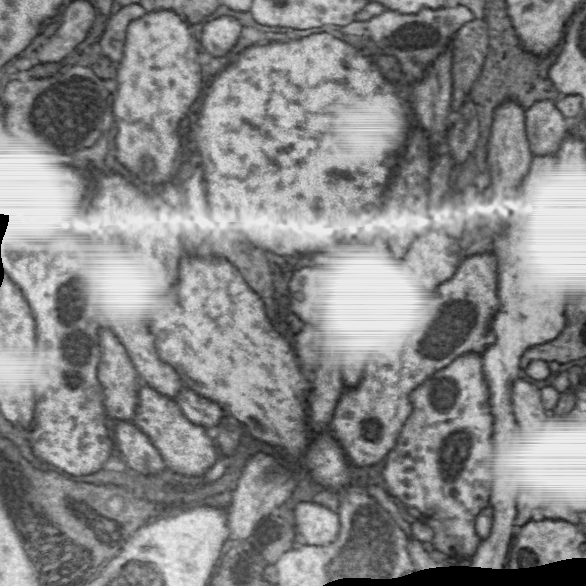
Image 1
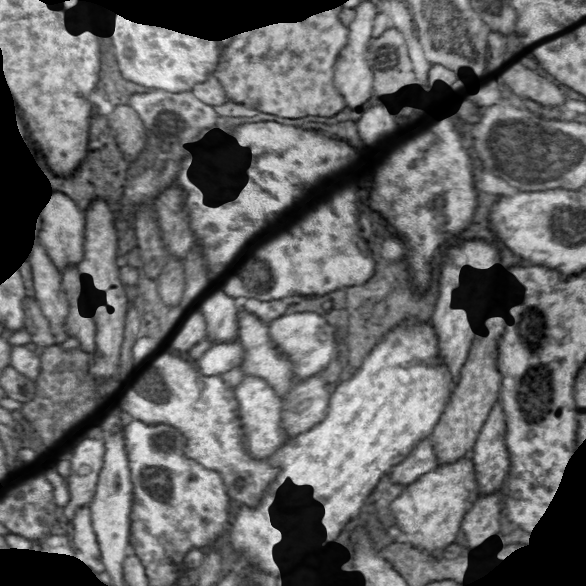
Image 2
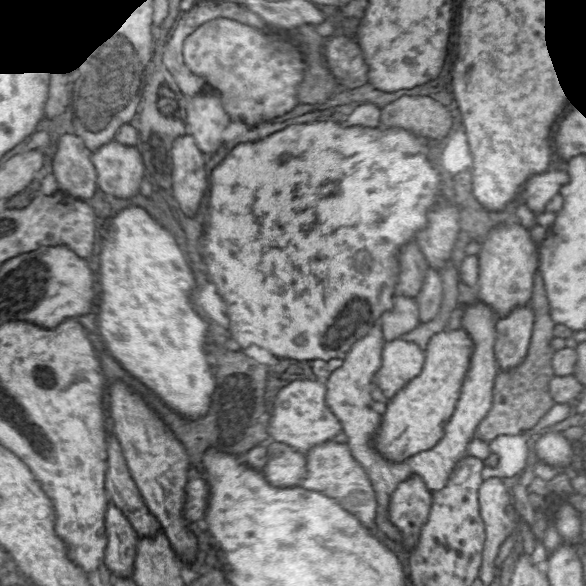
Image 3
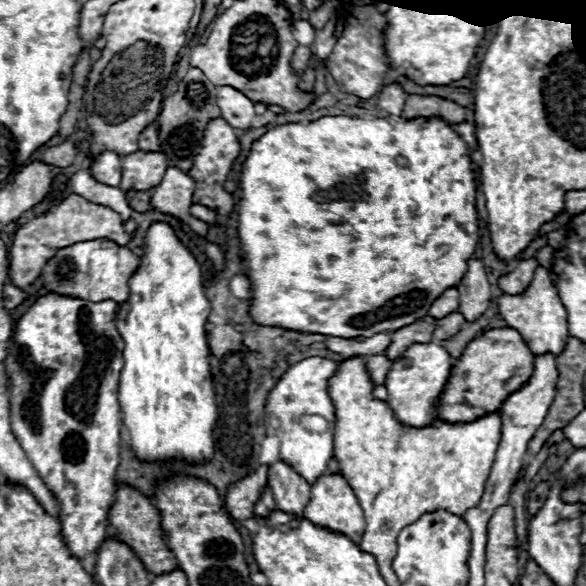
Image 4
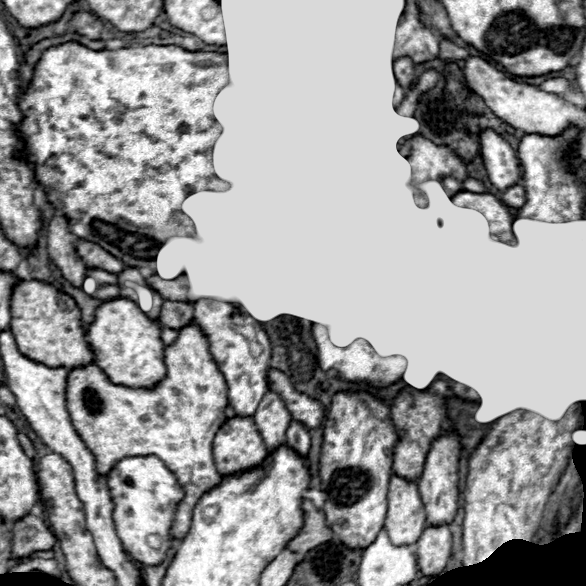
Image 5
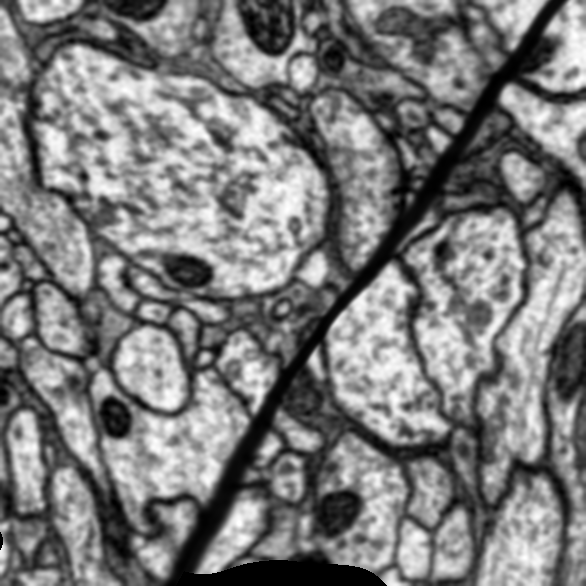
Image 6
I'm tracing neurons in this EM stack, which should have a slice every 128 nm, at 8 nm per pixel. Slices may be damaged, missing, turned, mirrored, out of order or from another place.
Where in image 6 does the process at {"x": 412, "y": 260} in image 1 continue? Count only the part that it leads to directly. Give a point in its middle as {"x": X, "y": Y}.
{"x": 148, "y": 369}

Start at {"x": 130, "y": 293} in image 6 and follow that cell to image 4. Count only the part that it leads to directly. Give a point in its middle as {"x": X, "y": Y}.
{"x": 475, "y": 291}

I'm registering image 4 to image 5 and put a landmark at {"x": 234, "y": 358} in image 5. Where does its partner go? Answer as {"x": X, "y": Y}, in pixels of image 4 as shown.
{"x": 317, "y": 428}

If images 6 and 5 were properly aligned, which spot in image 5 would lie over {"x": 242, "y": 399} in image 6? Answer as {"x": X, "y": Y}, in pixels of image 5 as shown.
{"x": 211, "y": 374}

